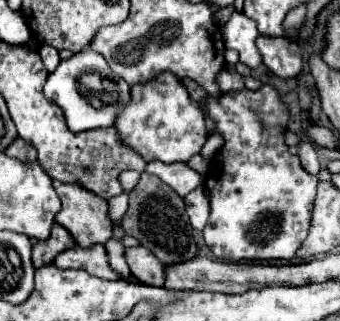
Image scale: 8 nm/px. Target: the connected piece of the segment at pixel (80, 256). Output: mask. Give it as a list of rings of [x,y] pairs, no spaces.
[[[94,245],[90,249],[82,249],[82,247],[72,247],[66,253],[60,253],[54,261],[56,267],[60,269],[84,269],[94,277],[100,279],[108,279],[108,281],[116,281],[122,279],[116,271],[112,271],[110,263],[108,263],[108,255],[106,249],[102,245]]]

